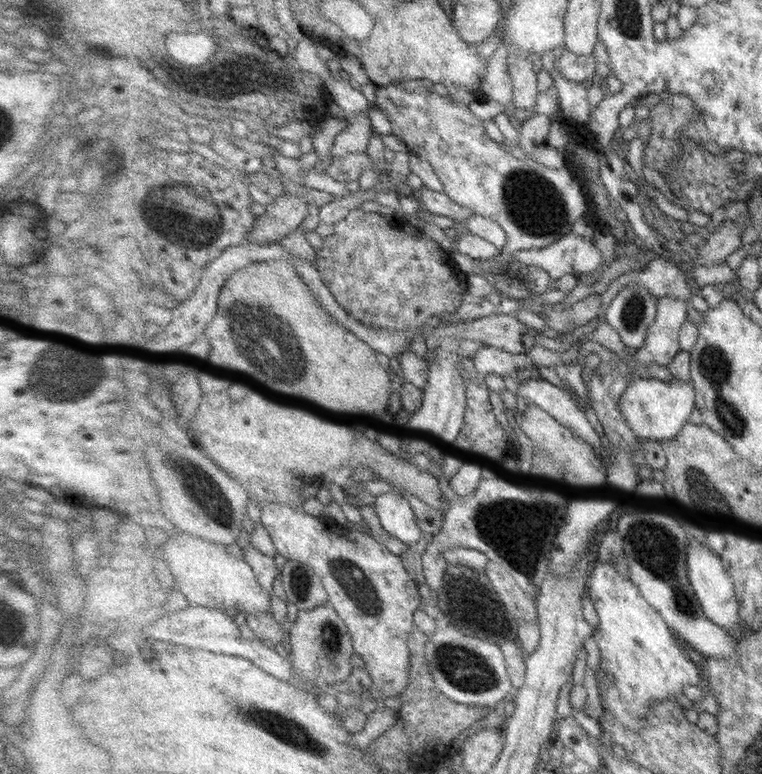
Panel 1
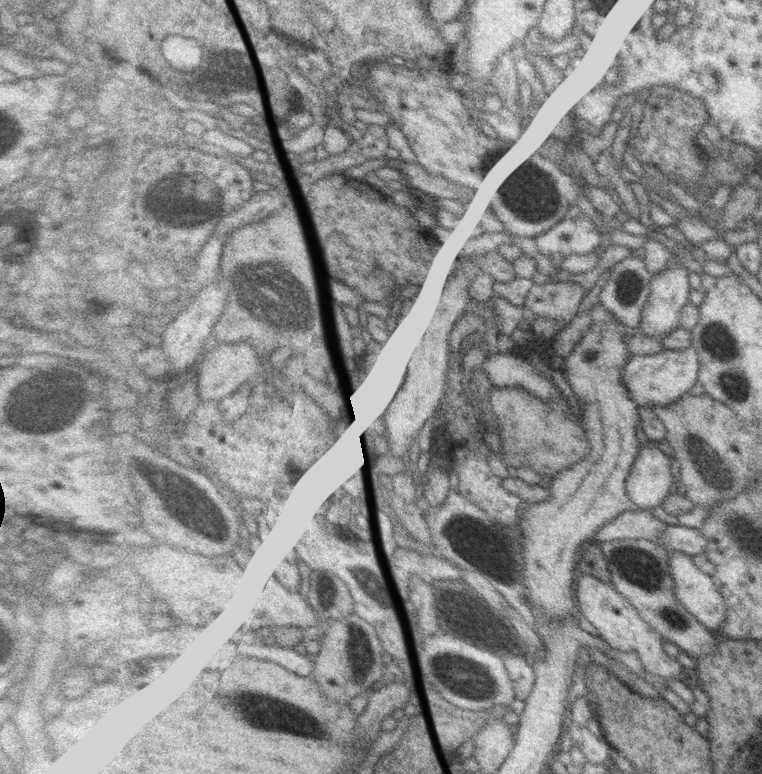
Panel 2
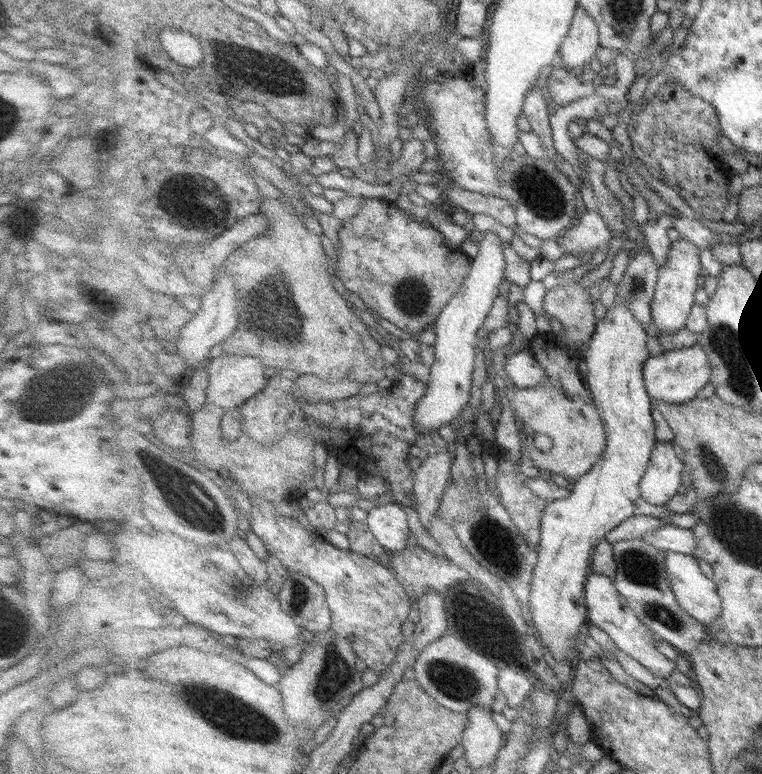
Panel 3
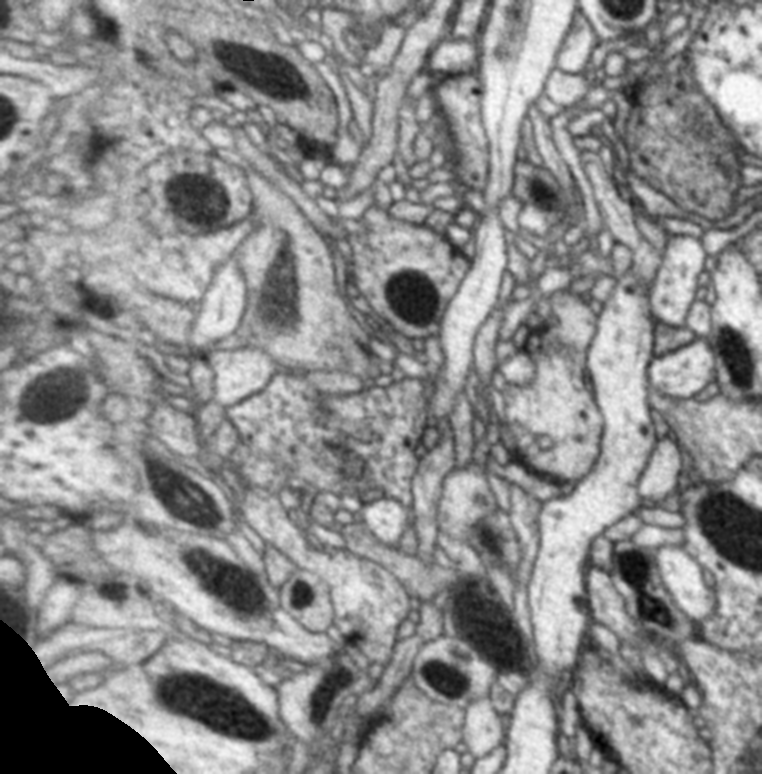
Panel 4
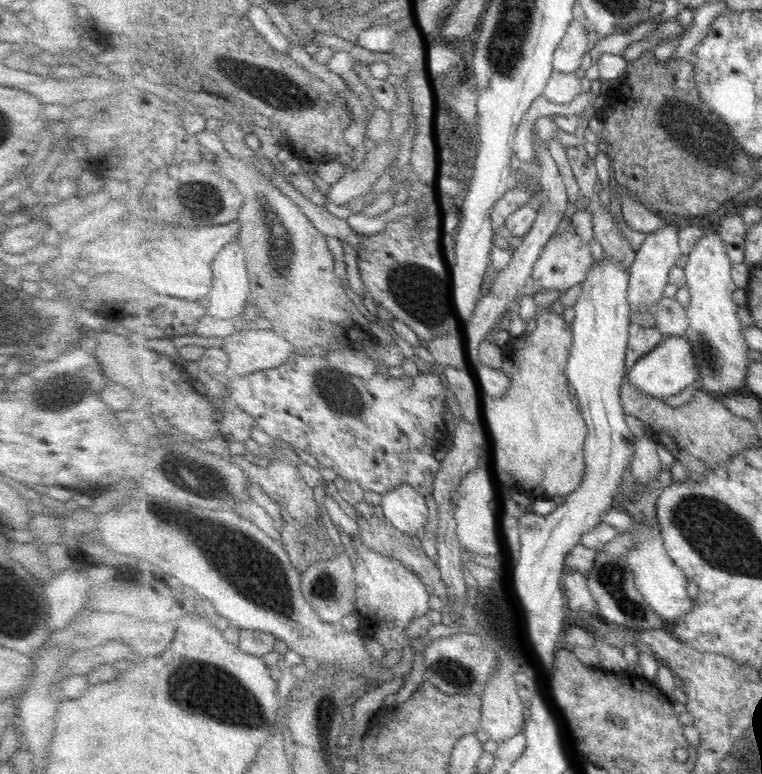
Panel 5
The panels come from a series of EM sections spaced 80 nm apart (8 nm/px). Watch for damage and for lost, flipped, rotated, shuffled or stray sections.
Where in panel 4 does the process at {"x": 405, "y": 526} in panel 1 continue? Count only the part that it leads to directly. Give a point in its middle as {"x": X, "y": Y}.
{"x": 386, "y": 518}

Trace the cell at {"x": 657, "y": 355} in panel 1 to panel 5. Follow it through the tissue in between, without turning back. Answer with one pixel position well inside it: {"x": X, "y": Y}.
{"x": 657, "y": 255}

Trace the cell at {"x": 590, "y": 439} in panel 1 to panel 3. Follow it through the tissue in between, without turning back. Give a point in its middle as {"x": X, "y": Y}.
{"x": 524, "y": 369}

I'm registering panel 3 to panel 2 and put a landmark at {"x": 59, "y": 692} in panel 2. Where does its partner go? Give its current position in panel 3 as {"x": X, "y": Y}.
{"x": 75, "y": 683}

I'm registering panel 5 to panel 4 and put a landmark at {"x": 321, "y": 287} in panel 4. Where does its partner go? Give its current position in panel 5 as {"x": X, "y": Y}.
{"x": 318, "y": 276}

